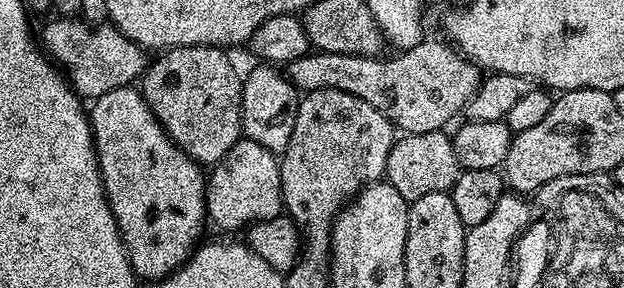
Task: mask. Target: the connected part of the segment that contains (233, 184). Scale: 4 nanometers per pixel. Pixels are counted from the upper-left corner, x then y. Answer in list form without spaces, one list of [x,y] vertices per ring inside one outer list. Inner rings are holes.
[[[240,138],[224,154],[224,158],[209,169],[206,180],[206,215],[209,223],[226,232],[245,229],[251,224],[283,215],[282,183],[279,157],[260,142]]]

